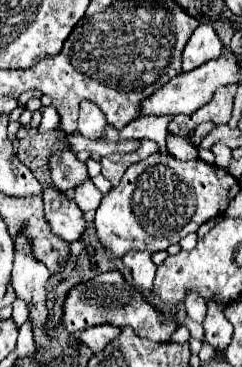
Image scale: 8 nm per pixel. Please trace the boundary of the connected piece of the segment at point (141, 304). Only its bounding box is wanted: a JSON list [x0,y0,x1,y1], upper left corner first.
[64,270,178,342]

